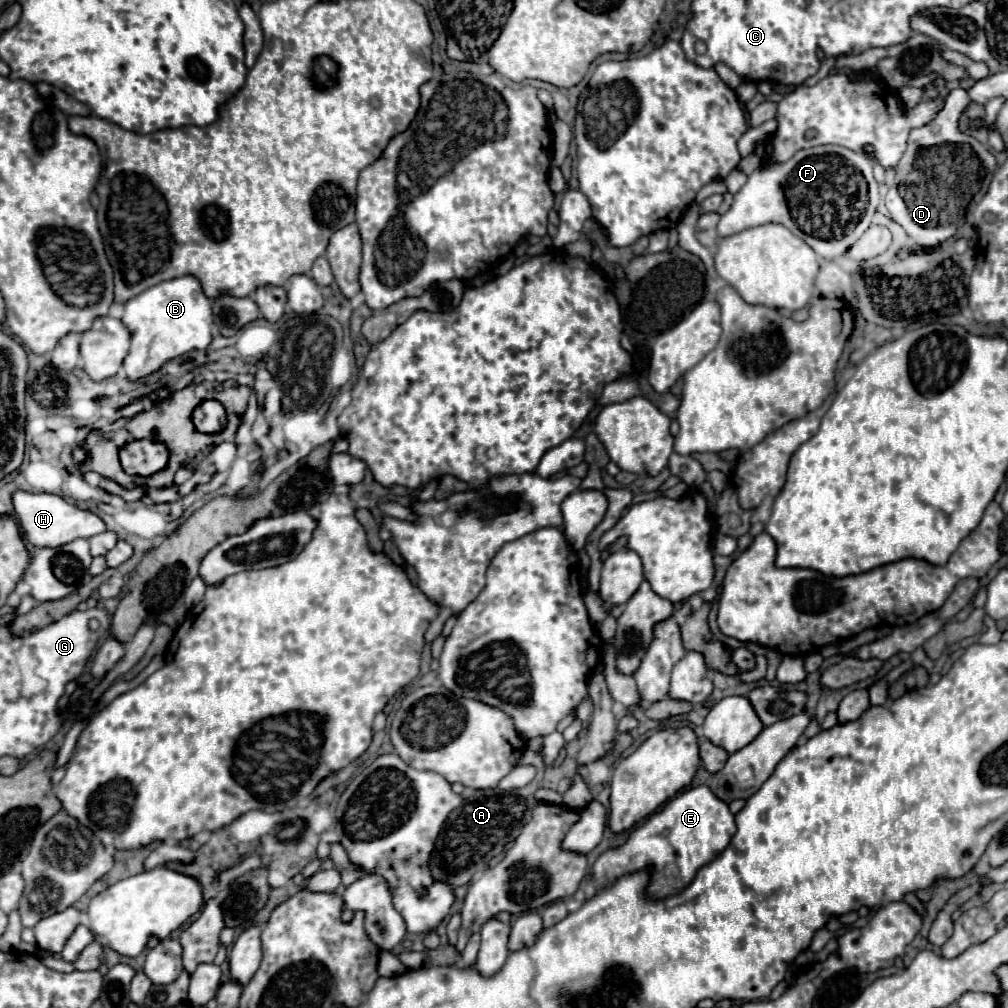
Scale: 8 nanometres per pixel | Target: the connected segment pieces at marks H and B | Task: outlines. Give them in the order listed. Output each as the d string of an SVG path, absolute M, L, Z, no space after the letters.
M17 490L13 492L13 508L19 520L21 532L27 542L39 548L59 548L61 544L69 544L77 538L89 538L91 556L105 556L117 544L115 532L105 532L105 524L93 512L81 510L75 504L69 504L65 498L55 494L31 494Z
M181 276L147 288L139 296L125 304L121 318L131 334L131 348L123 362L123 374L127 380L143 380L163 368L173 358L179 358L191 350L205 350L211 344L211 300L203 294L197 278Z

